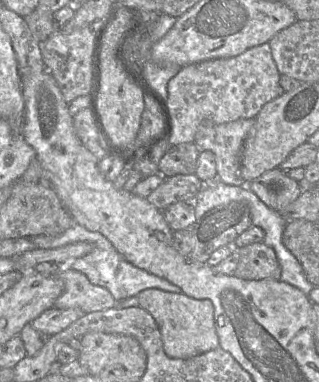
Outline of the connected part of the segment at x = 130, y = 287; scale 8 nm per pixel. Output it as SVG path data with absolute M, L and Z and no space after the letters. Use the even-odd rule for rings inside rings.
M74 223L69 229L58 235L37 236L32 239L36 249L55 249L75 242L87 242L93 246L93 250L82 258L78 258L63 267L70 267L71 269L84 274L88 280L96 286L107 289L114 299L119 302L127 298L135 297L142 291L150 288L160 289L162 291L181 294L181 289L168 282L167 280L155 276L133 266L121 256L113 245L102 234L98 232L91 232L86 228Z

